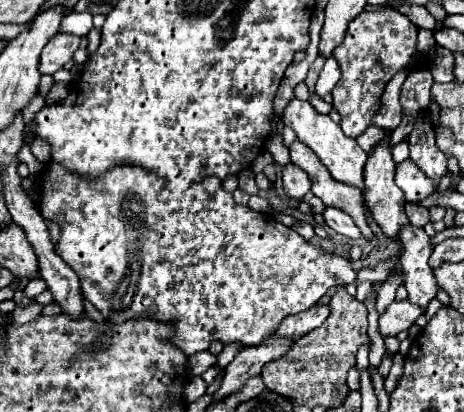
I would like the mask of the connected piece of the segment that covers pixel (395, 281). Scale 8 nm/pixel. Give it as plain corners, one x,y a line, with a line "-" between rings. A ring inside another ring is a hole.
400,266
396,268
396,276
392,276
390,280
386,280
384,284
378,286
378,300
376,300
376,310
378,312
384,312
384,308
394,300
394,294
396,294
396,288
404,284
404,274
400,270

